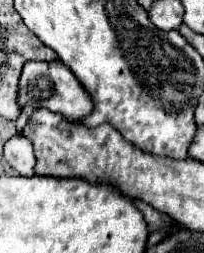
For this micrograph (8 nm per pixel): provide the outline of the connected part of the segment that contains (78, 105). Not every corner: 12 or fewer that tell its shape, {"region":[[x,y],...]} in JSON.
{"region":[[27,62],[19,106],[81,120],[89,92],[61,62]]}

